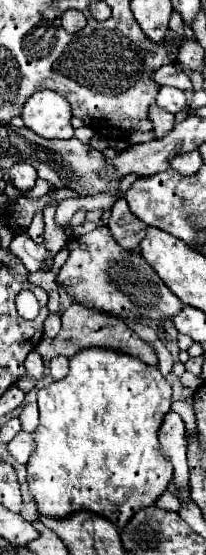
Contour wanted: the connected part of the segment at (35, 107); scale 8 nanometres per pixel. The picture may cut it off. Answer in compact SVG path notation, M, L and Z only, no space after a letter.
M41 89L31 95L21 113L25 125L47 139L71 139L71 105L69 101L51 89Z

